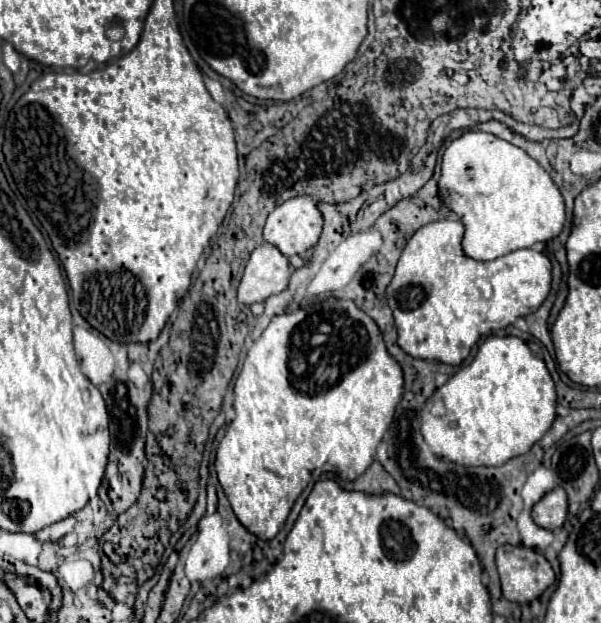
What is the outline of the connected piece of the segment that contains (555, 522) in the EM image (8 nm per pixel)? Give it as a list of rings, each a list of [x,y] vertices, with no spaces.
[[[554,488],[550,490],[538,504],[532,508],[532,520],[546,528],[546,530],[556,530],[562,528],[564,520],[568,514],[568,500],[564,488]]]

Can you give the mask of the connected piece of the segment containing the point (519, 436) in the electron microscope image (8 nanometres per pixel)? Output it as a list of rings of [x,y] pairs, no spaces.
[[[488,336],[482,340],[480,348],[478,348],[478,354],[476,358],[472,360],[472,364],[460,368],[442,388],[436,390],[436,394],[428,400],[426,408],[422,410],[422,436],[430,448],[432,454],[436,456],[442,456],[450,462],[456,462],[456,464],[462,464],[462,466],[502,466],[506,464],[510,458],[514,456],[520,456],[520,454],[526,454],[552,426],[556,418],[556,386],[554,386],[554,380],[544,364],[544,360],[540,360],[538,356],[532,354],[530,346],[522,340],[522,338],[516,338],[516,336]]]

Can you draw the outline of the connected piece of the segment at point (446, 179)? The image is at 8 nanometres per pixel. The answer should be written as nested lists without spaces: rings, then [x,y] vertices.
[[[464,132],[460,138],[450,142],[442,160],[440,198],[452,212],[462,216],[462,224],[466,226],[462,246],[466,256],[474,260],[494,260],[518,248],[548,242],[556,238],[564,226],[564,200],[550,174],[522,148],[486,132]]]

